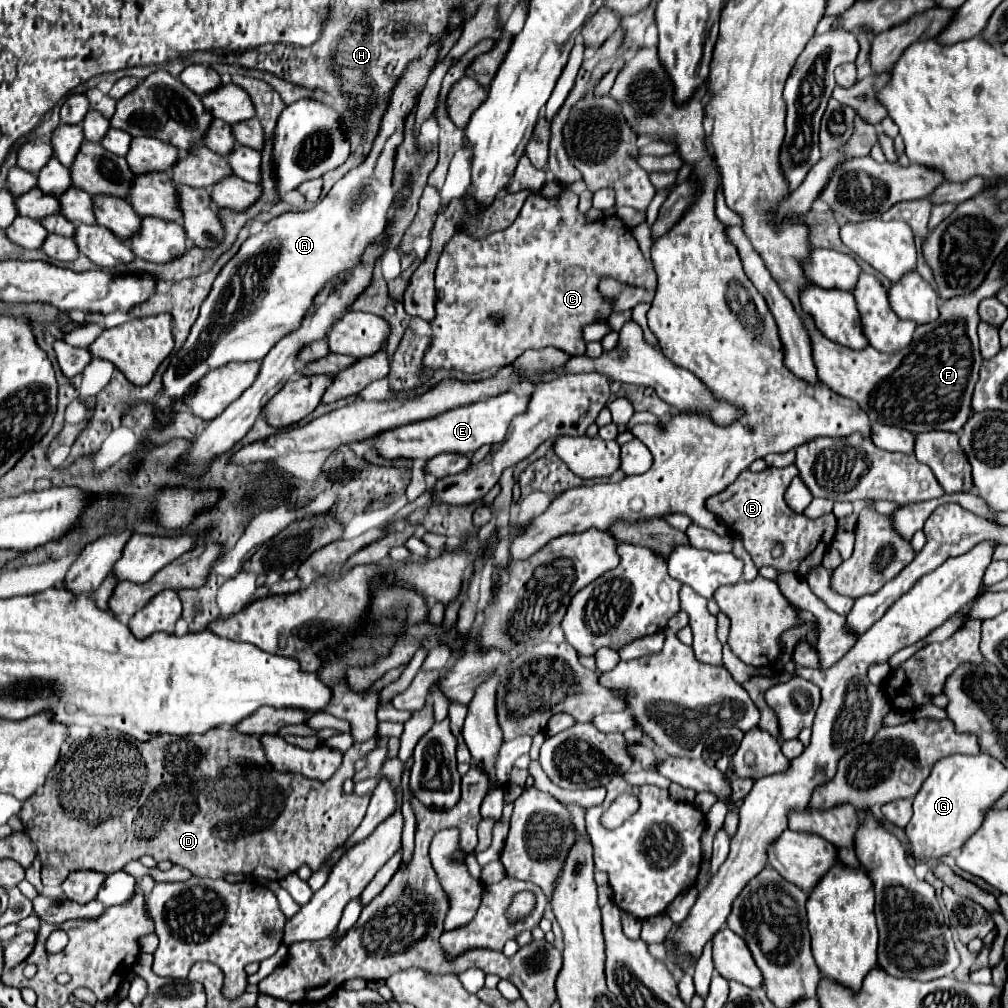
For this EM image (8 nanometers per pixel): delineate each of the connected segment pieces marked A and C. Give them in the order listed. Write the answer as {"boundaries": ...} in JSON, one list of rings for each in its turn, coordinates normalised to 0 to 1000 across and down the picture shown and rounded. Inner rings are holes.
{"boundaries":[[[[427,44],[415,60],[405,63],[387,95],[387,105],[379,117],[377,131],[365,157],[337,177],[308,208],[284,210],[270,216],[258,232],[240,240],[238,248],[218,268],[206,296],[200,300],[200,308],[185,341],[169,357],[169,363],[163,369],[163,391],[155,399],[157,407],[167,411],[173,405],[173,399],[206,371],[206,367],[226,359],[262,355],[280,331],[296,327],[304,308],[308,308],[315,294],[315,288],[321,288],[335,272],[349,268],[349,264],[359,258],[359,252],[375,240],[385,220],[385,206],[391,198],[389,159],[393,145],[399,141],[401,117],[423,83],[427,69],[435,62],[433,54],[435,44]]],[[[562,188],[554,198],[542,198],[536,192],[526,192],[512,218],[496,230],[480,236],[466,234],[460,224],[440,244],[433,266],[433,315],[429,317],[431,339],[421,351],[421,369],[454,367],[472,371],[478,367],[492,369],[512,357],[524,345],[552,343],[563,351],[579,351],[577,323],[587,321],[591,313],[605,313],[605,302],[593,290],[597,276],[609,276],[625,284],[649,286],[651,272],[629,238],[625,226],[613,214],[601,214],[591,220],[581,220],[571,208],[573,194]]]]}

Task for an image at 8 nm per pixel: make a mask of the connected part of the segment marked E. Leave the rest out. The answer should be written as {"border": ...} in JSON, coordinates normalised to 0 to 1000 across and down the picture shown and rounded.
{"border":[[[500,389],[500,391],[494,391],[494,393],[484,395],[480,399],[456,403],[456,405],[444,407],[437,413],[417,417],[417,419],[409,419],[409,421],[397,423],[393,427],[385,427],[373,438],[373,444],[385,456],[401,452],[401,454],[425,458],[425,454],[431,454],[438,448],[468,452],[480,440],[498,438],[500,433],[502,433],[502,427],[506,423],[506,417],[522,407],[524,397],[526,397],[526,393],[512,393],[508,389]]]}

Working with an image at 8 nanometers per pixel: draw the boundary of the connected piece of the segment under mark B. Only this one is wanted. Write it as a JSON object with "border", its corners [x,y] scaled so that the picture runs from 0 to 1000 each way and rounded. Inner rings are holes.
{"border":[[[784,460],[776,466],[760,464],[752,470],[738,466],[720,486],[704,492],[700,496],[700,504],[706,510],[710,510],[712,514],[716,514],[724,522],[724,526],[736,530],[738,544],[746,552],[748,560],[752,560],[752,562],[766,560],[774,567],[784,565],[784,567],[800,569],[806,562],[815,558],[815,552],[823,540],[817,538],[817,534],[819,534],[817,532],[817,526],[819,526],[817,514],[804,516],[798,510],[788,510],[778,498],[778,488],[790,470],[792,470],[792,466],[788,460]],[[770,538],[778,540],[778,550],[774,554],[764,552],[764,546]]]}

